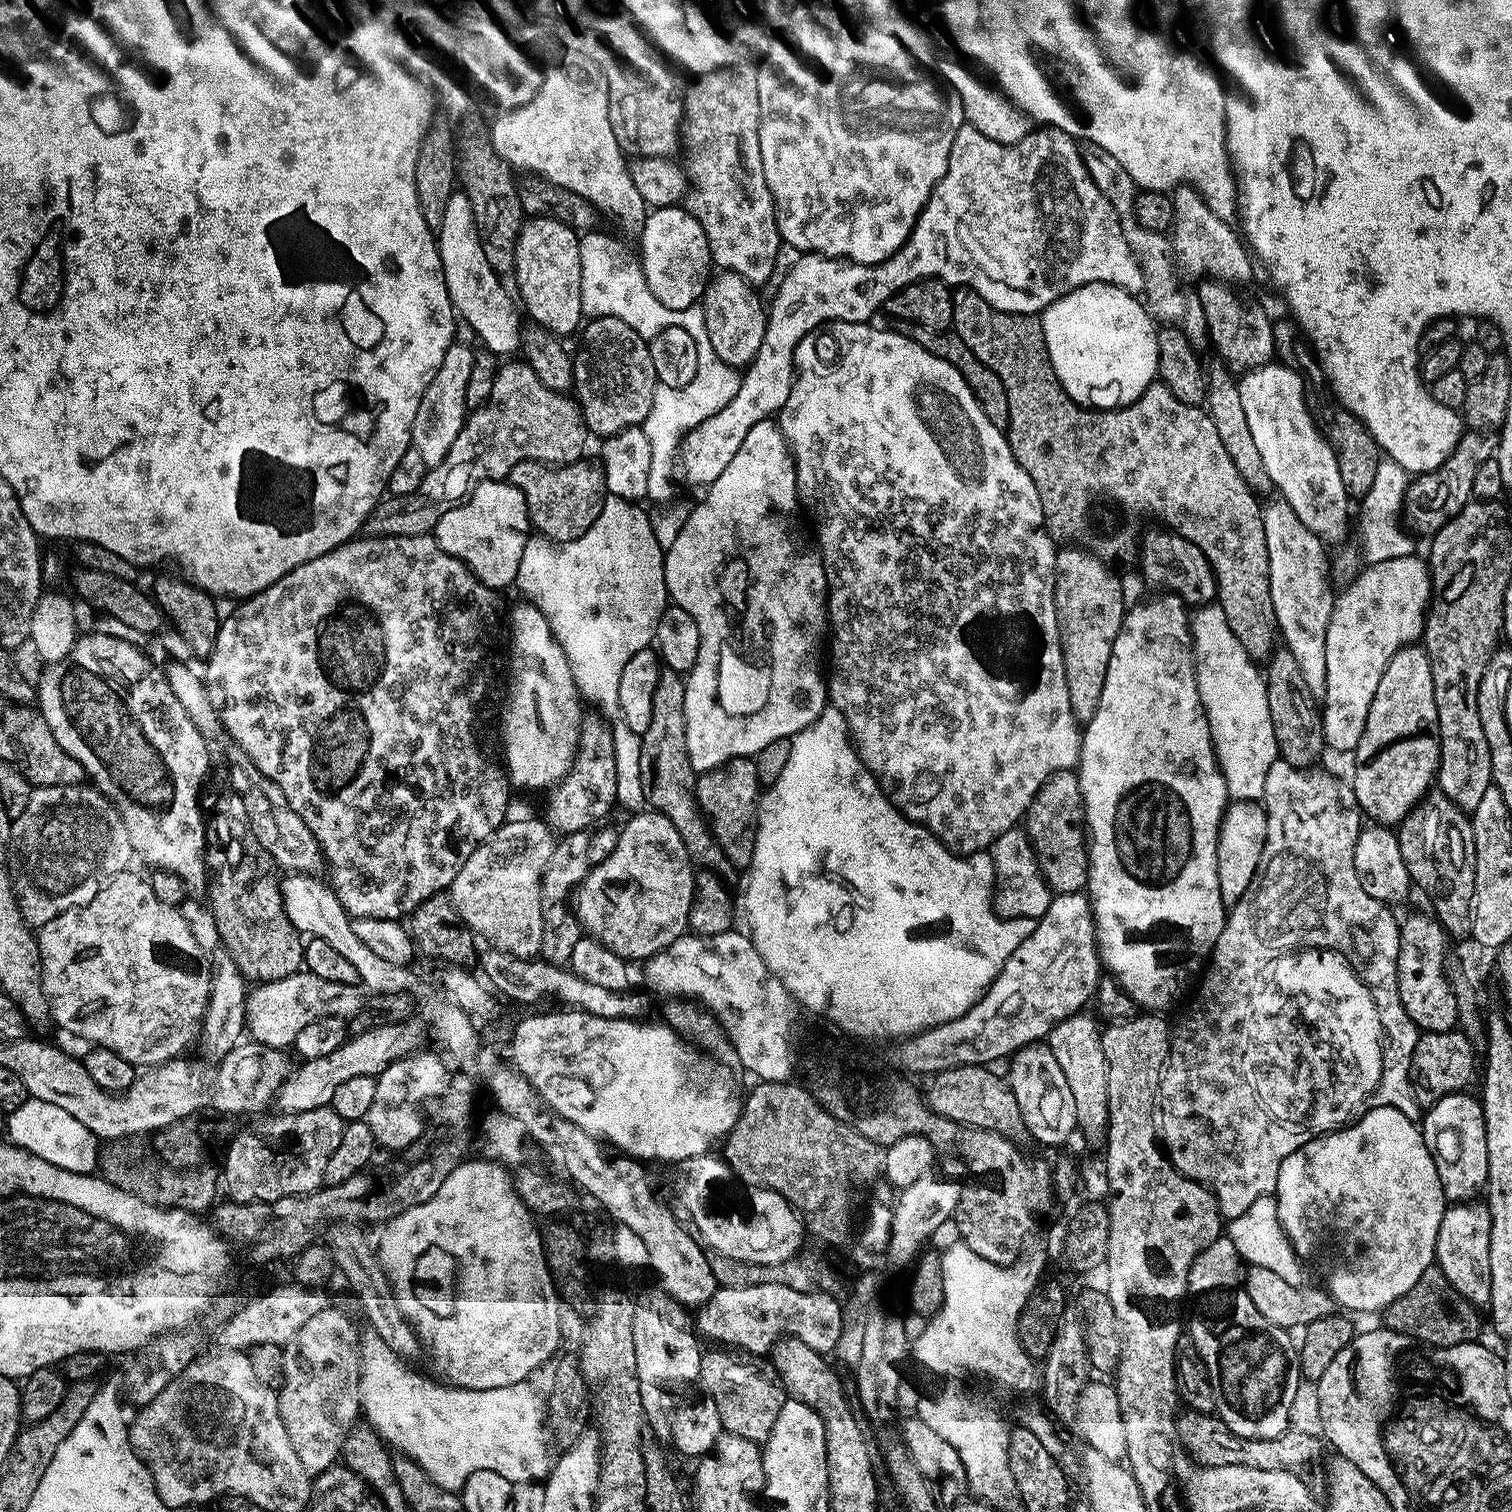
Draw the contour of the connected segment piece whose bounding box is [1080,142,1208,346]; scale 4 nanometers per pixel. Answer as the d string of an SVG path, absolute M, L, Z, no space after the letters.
M1087 142L1081 143L1080 157L1090 178L1094 178L1094 186L1098 186L1098 190L1102 190L1102 194L1110 202L1110 206L1114 206L1114 214L1118 214L1122 234L1142 270L1144 275L1142 296L1146 301L1147 315L1151 319L1153 316L1158 322L1157 325L1181 331L1193 346L1205 343L1208 340L1206 314L1202 310L1199 299L1193 293L1191 296L1190 293L1184 292L1183 286L1180 285L1181 273L1178 271L1176 252L1172 248L1171 239L1163 232L1146 230L1138 222L1135 214L1138 189L1134 178L1130 178L1130 174L1126 174L1126 169L1118 162L1118 158L1106 154L1106 150L1102 150L1100 146L1094 146Z

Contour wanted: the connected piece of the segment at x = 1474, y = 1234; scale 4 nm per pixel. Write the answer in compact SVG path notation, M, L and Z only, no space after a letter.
M1456 1202L1445 1207L1442 1222L1438 1226L1435 1263L1446 1274L1450 1286L1470 1303L1486 1306L1490 1302L1490 1210L1484 1202Z

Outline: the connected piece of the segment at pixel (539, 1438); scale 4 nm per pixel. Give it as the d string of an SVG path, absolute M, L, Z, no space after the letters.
M371 1330L365 1331L363 1333L363 1369L362 1369L362 1376L360 1380L360 1391L359 1391L359 1397L360 1397L360 1405L359 1407L362 1409L363 1415L368 1415L367 1423L371 1425L373 1429L375 1429L376 1432L380 1434L381 1437L393 1449L399 1450L403 1455L409 1456L413 1458L413 1460L416 1460L418 1466L422 1467L426 1474L430 1476L431 1479L433 1479L435 1482L437 1482L438 1486L444 1487L448 1491L452 1491L454 1493L459 1493L461 1489L463 1489L464 1483L470 1478L470 1474L474 1474L478 1470L490 1470L494 1474L502 1474L502 1478L506 1478L508 1481L510 1481L513 1485L515 1484L522 1484L522 1483L533 1483L533 1482L544 1482L548 1479L548 1473L552 1471L553 1465L554 1465L554 1455L552 1456L552 1448L554 1449L553 1441L550 1439L550 1429L549 1429L549 1412L546 1407L546 1400L543 1395L539 1396L538 1393L535 1392L534 1389L531 1388L531 1383L525 1382L522 1384L515 1384L514 1386L502 1386L501 1388L495 1388L494 1390L470 1390L469 1388L453 1388L449 1386L447 1383L439 1382L440 1384L435 1384L432 1380L427 1380L426 1377L423 1376L420 1372L415 1372L414 1369L411 1368L409 1361L407 1359L398 1357L394 1354L394 1350L390 1350L390 1346L386 1346L386 1342L382 1342L382 1338L378 1338L378 1334L376 1332L373 1332Z

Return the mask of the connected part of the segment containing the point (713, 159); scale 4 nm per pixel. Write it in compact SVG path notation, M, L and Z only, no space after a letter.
M737 63L735 66L729 66L720 69L717 72L710 72L705 76L699 77L695 81L689 92L684 96L684 123L682 125L682 167L687 173L688 187L690 189L686 197L686 208L692 213L692 216L701 223L706 232L706 238L709 240L709 250L712 252L711 263L717 269L726 272L736 272L744 277L749 284L761 286L772 276L772 271L776 268L776 259L780 256L782 241L778 222L776 221L776 207L774 198L770 194L770 186L766 186L766 174L762 174L762 146L758 142L758 126L760 125L760 107L758 106L758 78L756 77L756 68L753 65Z

